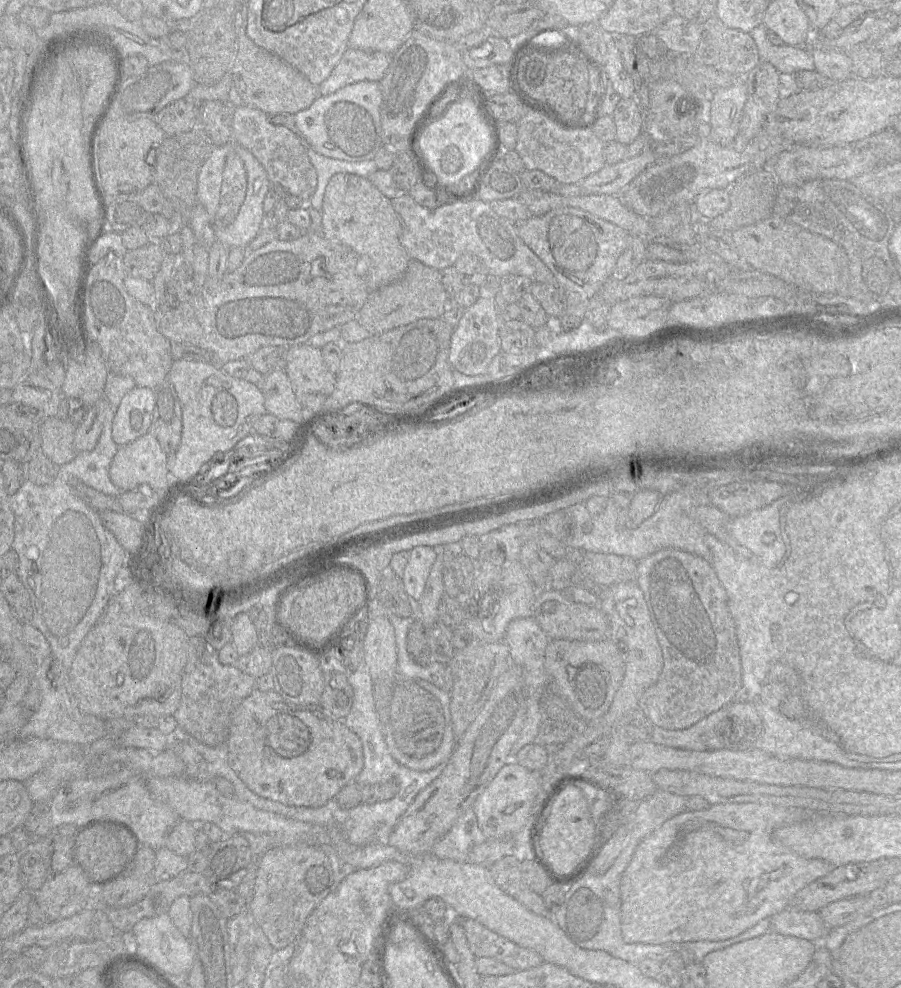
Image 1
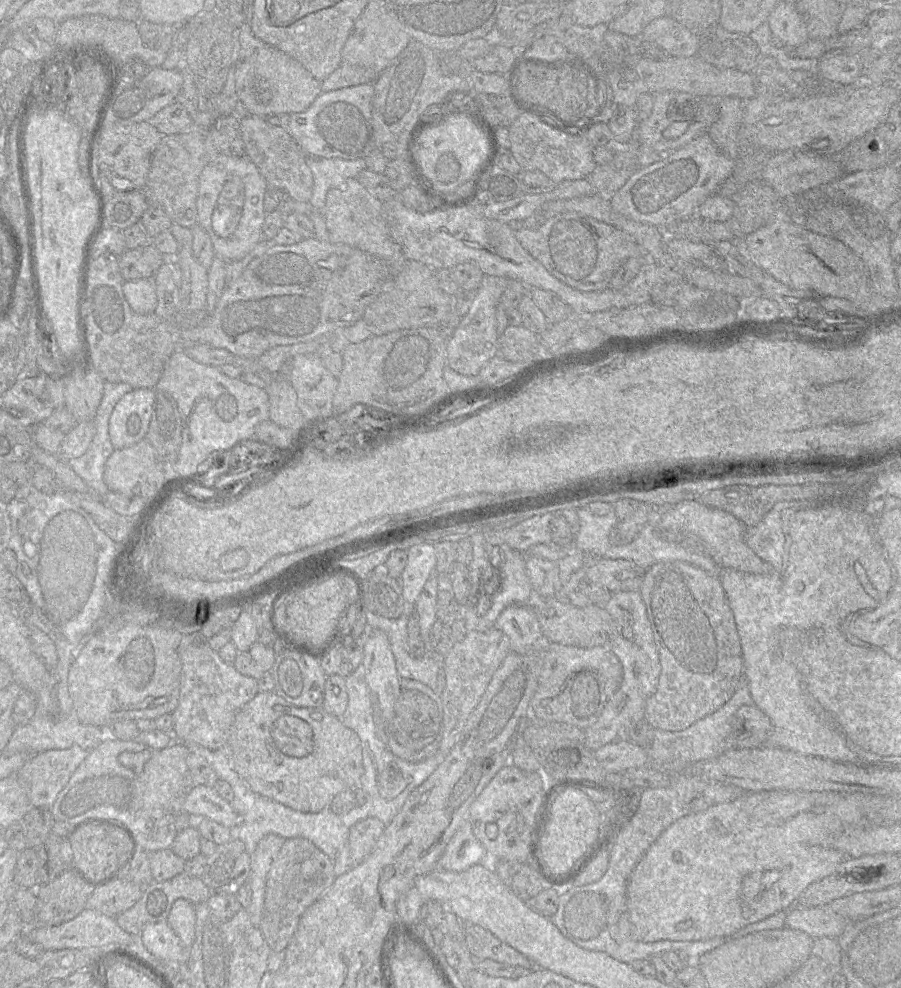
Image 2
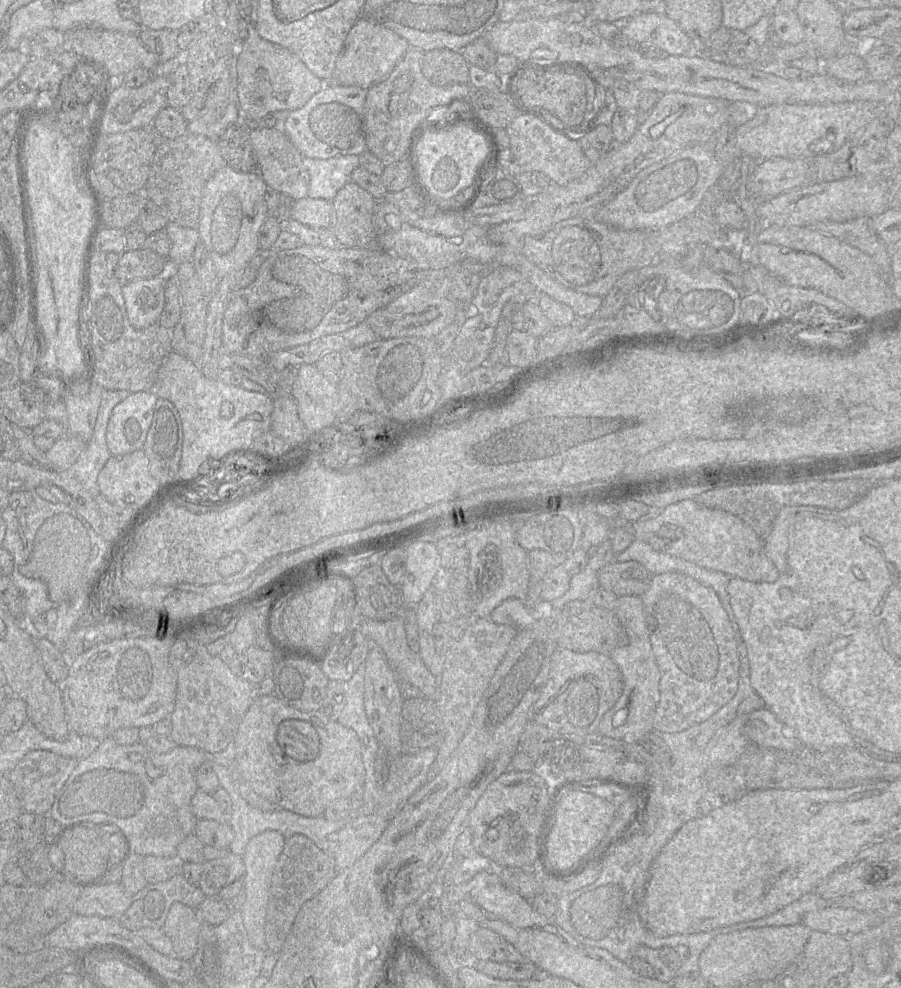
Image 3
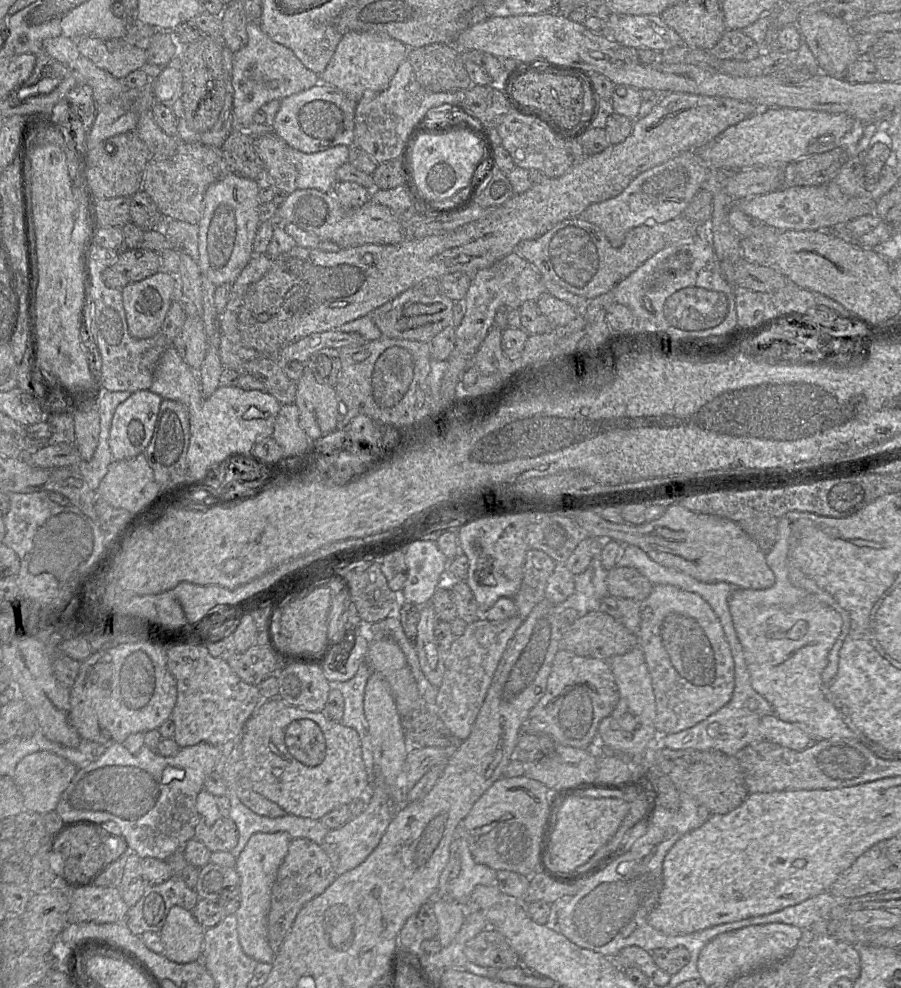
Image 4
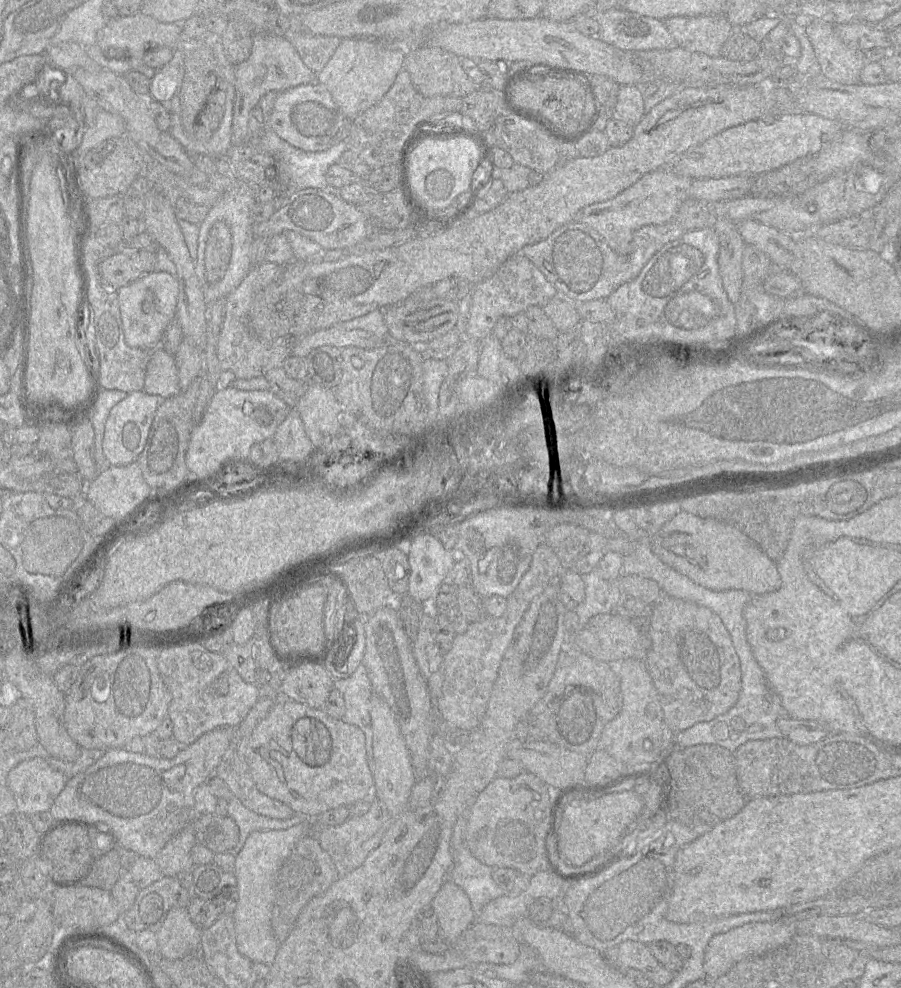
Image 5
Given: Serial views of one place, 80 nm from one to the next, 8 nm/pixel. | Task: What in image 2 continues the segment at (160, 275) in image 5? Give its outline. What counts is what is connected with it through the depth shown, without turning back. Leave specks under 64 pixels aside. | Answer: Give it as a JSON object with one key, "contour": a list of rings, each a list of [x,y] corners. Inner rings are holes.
{"contour":[[[153,279],[124,281],[122,290],[126,301],[135,313],[146,315],[155,312],[157,295]]]}

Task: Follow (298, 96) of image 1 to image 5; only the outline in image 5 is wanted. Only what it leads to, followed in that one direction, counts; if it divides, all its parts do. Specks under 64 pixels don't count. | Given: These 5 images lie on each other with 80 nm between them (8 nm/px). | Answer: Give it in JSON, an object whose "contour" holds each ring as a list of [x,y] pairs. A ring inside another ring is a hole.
{"contour":[[[254,32],[249,57],[235,66],[235,100],[231,128],[231,145],[249,144],[251,110],[268,92],[282,92],[292,87],[314,83],[316,74],[302,62],[298,52],[284,37],[273,33]]]}

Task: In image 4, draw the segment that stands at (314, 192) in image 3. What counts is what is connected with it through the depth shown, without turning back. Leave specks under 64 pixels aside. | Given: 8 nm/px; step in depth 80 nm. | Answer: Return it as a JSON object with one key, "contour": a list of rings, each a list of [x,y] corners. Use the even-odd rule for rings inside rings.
{"contour":[[[338,145],[308,154],[288,147],[289,157],[297,171],[296,188],[332,192],[336,183],[336,170],[348,162],[349,148]]]}

